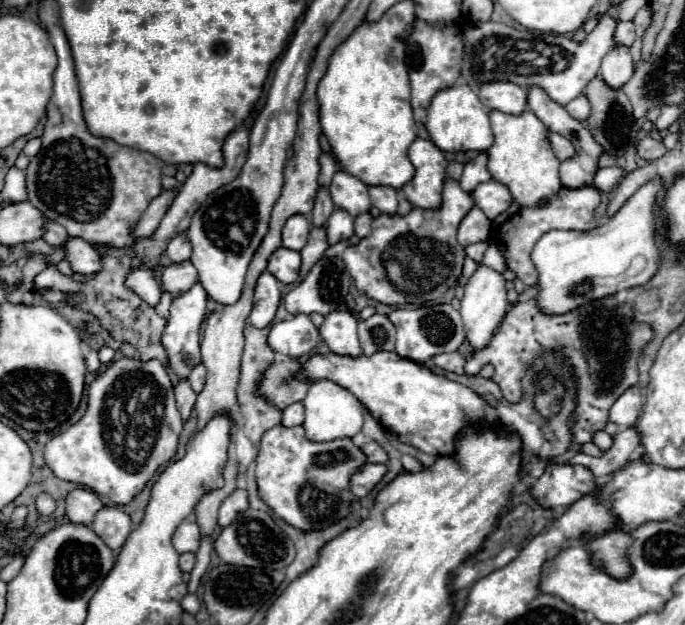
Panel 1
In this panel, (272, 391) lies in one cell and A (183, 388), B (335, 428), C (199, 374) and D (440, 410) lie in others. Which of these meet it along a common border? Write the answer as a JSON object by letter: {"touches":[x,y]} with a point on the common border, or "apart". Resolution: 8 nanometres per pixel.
{"A":"apart","B":{"touches":[306,391]},"C":"apart","D":{"touches":[298,371]}}

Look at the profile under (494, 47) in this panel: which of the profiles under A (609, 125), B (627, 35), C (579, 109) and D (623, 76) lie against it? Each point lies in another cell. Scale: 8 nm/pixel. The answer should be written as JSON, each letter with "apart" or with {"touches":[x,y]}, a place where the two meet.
{"A":{"touches":[589,81]},"B":{"touches":[614,33]},"C":{"touches":[573,98]},"D":{"touches":[603,58]}}

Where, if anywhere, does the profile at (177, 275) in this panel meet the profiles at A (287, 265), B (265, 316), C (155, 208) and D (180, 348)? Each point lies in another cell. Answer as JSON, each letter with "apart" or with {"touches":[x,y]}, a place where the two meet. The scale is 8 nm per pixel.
{"A":"apart","B":"apart","C":"apart","D":{"touches":[188,289]}}

